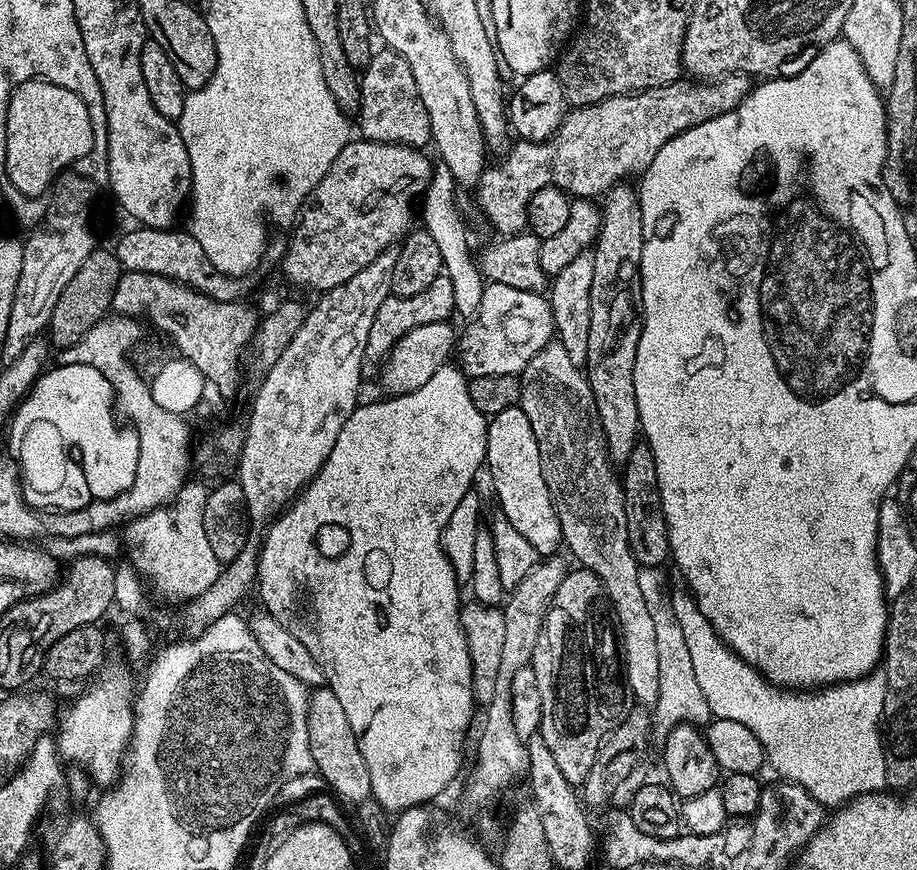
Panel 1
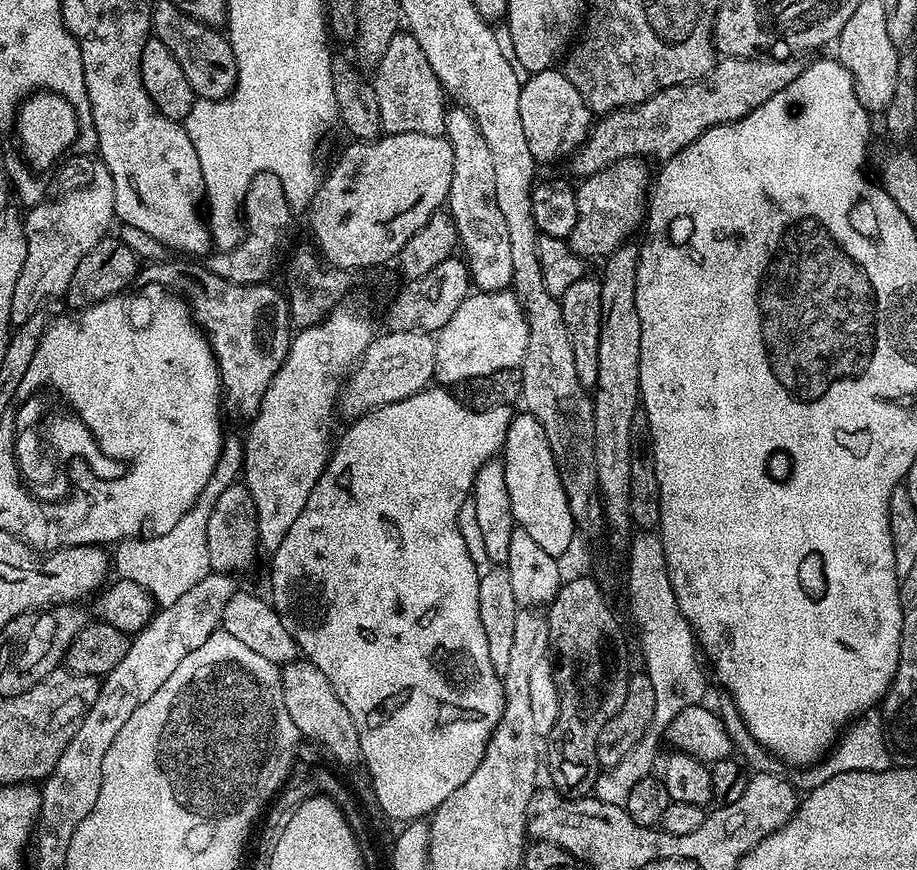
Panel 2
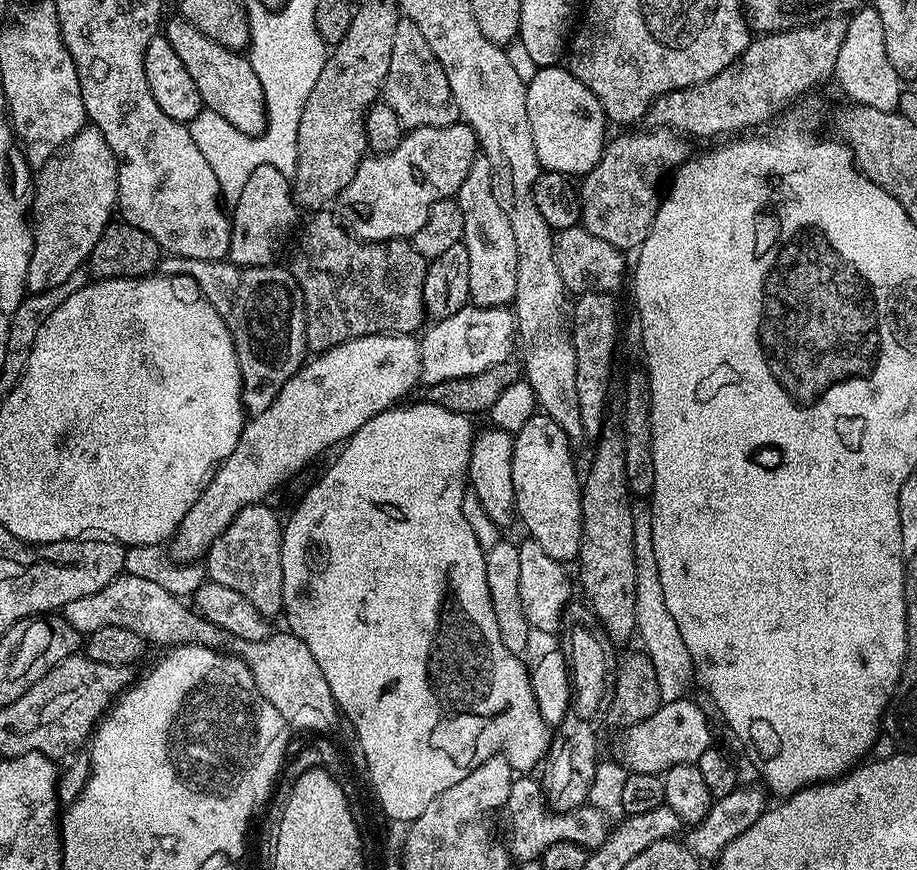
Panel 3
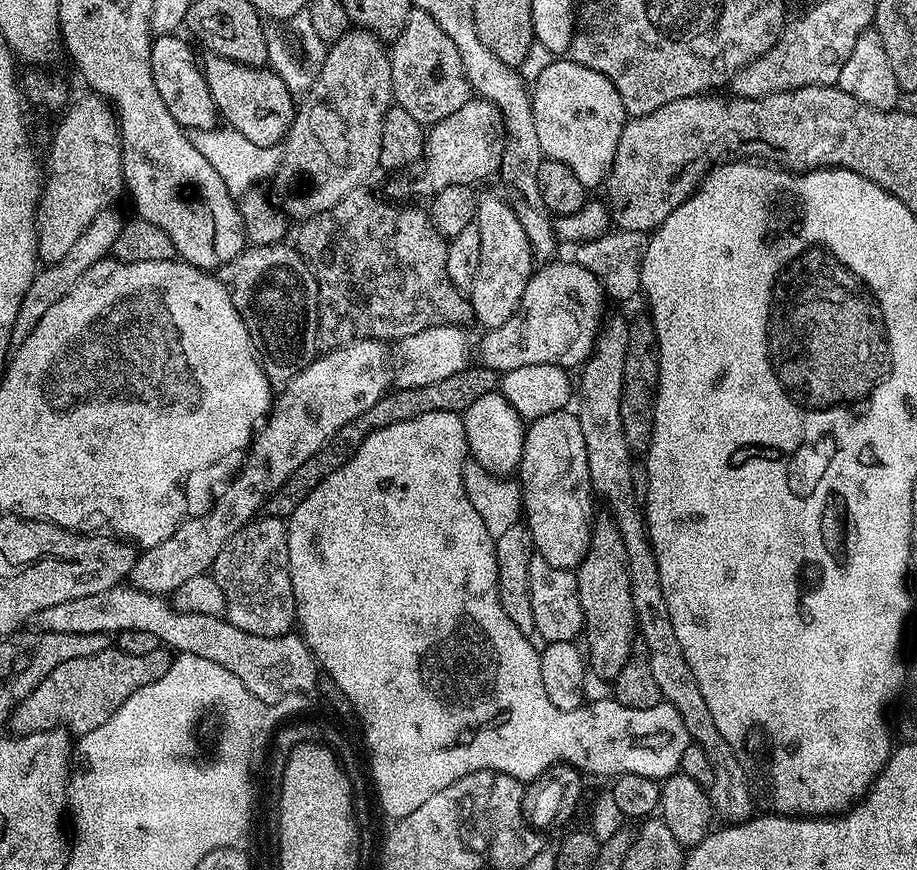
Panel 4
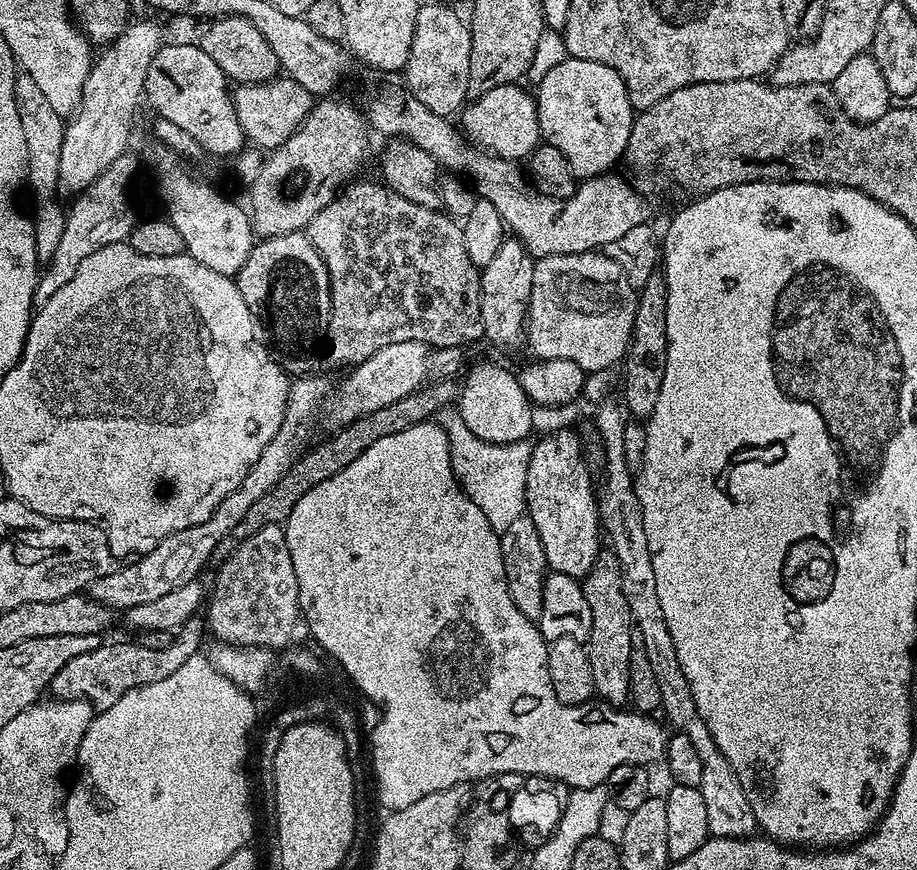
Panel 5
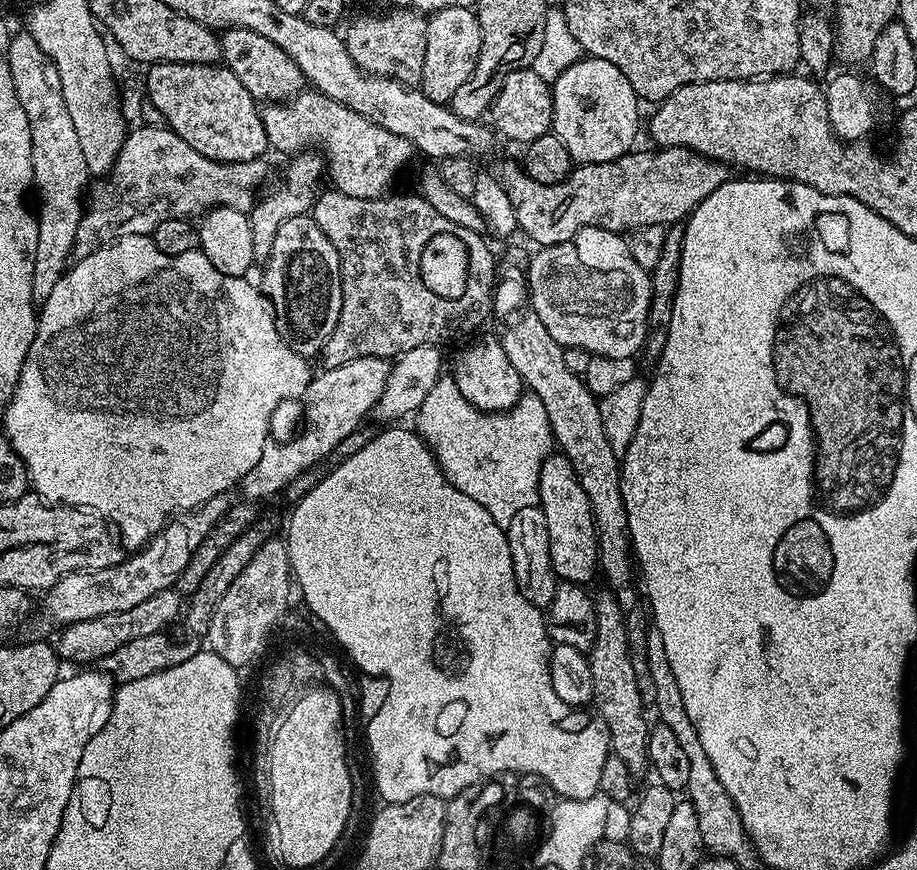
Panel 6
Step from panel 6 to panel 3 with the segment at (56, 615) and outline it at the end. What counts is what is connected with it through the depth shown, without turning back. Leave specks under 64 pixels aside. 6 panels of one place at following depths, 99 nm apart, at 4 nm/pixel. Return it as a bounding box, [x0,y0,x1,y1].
[170,334,420,562]

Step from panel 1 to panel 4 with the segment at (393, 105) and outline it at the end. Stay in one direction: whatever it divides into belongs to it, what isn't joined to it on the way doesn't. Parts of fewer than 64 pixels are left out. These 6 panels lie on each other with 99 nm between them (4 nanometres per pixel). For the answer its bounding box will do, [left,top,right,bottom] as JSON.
[390,8,470,126]

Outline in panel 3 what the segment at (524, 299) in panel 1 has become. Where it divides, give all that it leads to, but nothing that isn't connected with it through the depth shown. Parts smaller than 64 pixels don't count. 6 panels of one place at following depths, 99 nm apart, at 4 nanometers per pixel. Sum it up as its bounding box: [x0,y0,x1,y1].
[419,306,518,385]

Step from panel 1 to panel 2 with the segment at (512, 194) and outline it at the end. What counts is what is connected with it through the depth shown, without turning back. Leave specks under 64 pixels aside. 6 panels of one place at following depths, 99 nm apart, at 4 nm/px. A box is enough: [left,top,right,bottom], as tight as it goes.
[574,58,802,177]

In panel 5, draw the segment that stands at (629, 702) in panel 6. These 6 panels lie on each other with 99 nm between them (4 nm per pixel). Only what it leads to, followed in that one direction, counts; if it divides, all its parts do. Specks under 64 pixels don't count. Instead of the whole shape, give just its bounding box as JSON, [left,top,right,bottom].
[582,550,634,706]

